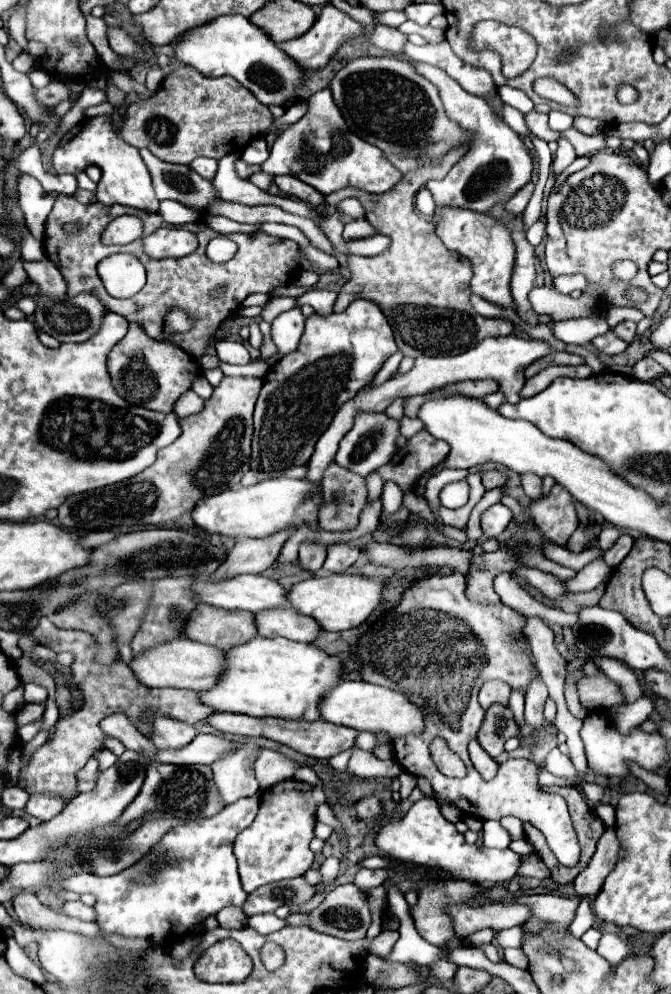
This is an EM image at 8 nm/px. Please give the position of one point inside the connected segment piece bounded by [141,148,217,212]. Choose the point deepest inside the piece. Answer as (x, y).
(171, 182)

